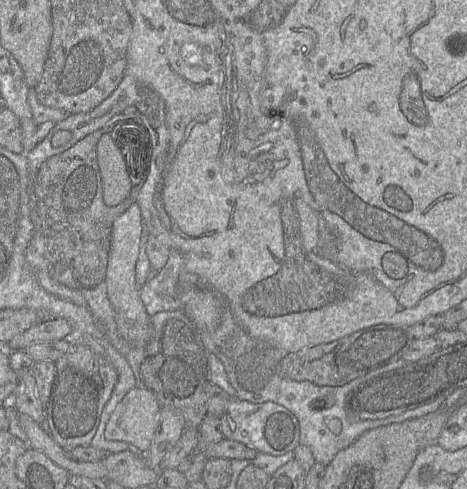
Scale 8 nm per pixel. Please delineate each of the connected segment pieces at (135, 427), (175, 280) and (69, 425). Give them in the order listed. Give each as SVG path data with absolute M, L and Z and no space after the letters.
M137 385L117 404L105 427L108 440L123 441L146 453L159 424L160 404L145 386Z
M171 250L166 265L140 288L141 300L150 316L163 311L182 310L178 288L183 262L181 253Z
M85 344L72 347L55 363L55 378L45 406L44 427L64 450L89 446L99 425L101 413L118 379L114 366Z

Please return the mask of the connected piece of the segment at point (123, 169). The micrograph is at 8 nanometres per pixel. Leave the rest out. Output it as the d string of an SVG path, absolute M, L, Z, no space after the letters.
M110 133L103 134L96 149L103 185L103 201L109 207L116 206L127 198L133 186L129 173L135 174L130 153L125 151L124 144L119 139L121 134L115 135L118 141L110 145Z

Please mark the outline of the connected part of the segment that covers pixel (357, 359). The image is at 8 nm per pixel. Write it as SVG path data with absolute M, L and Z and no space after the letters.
M442 315L430 316L413 325L374 325L329 343L287 353L279 371L282 376L295 381L309 381L318 386L343 386L398 361L413 341L434 336L440 329Z

